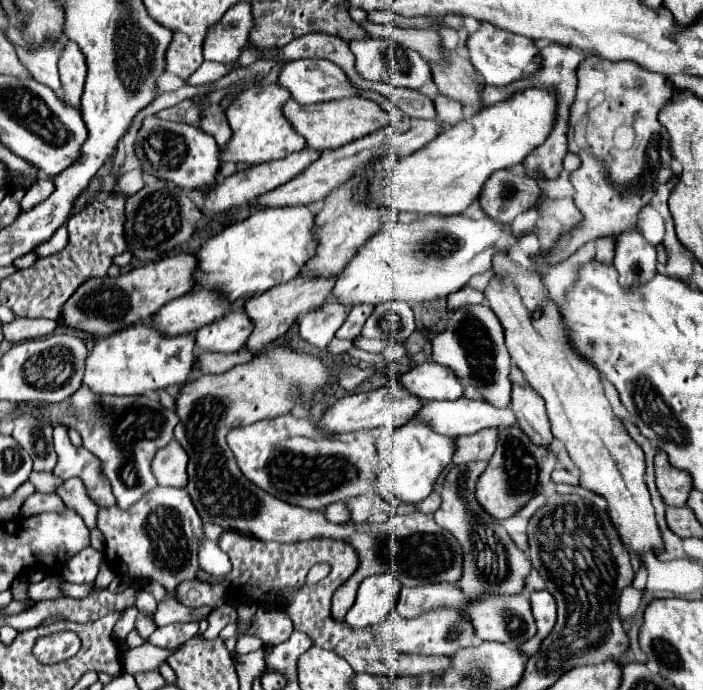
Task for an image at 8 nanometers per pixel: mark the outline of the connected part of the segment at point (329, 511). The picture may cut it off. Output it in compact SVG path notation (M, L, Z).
M333 503L331 507L325 509L327 519L331 519L331 523L343 523L349 521L349 509L345 503Z

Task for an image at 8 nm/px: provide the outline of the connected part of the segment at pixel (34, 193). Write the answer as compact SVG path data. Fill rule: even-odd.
M37 179L25 193L25 197L21 199L21 211L29 211L33 209L37 203L41 203L43 199L47 199L47 195L51 195L51 187L53 181L51 179Z

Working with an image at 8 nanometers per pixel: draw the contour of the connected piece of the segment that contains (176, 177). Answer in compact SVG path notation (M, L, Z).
M147 115L137 131L135 155L141 161L143 173L149 173L157 179L169 179L183 189L199 187L199 183L215 183L219 173L219 147L211 135L199 127L187 123L173 123L159 119L157 115Z

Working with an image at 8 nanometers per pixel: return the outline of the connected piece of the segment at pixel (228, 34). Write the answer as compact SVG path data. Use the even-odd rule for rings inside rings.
M235 3L227 13L209 27L209 35L203 41L205 61L231 63L249 45L249 33L255 27L255 19L249 3Z

